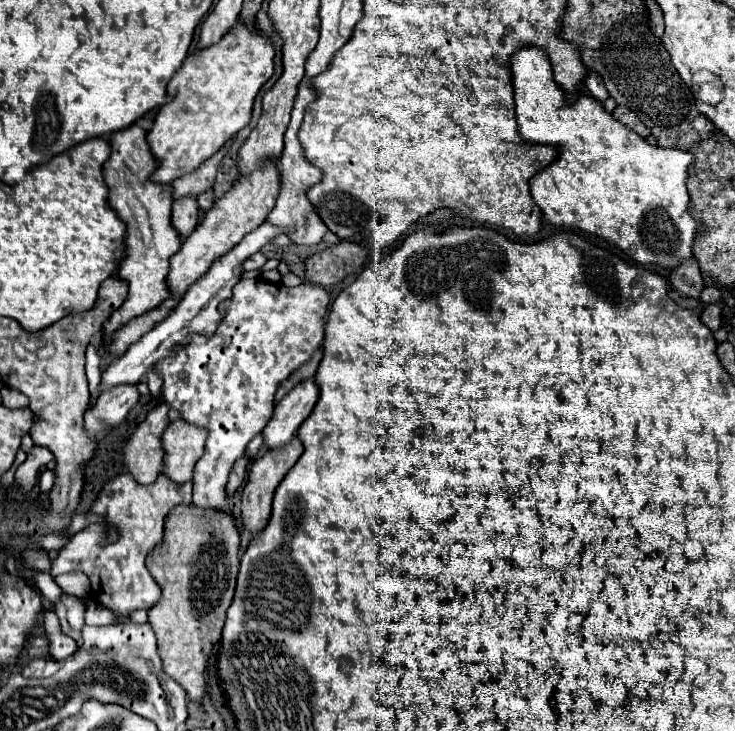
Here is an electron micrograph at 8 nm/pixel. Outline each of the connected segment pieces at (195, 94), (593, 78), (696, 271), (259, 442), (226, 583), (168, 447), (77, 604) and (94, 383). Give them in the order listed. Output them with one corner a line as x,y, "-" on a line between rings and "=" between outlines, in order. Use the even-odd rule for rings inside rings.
235,23
217,45
193,53
183,61
167,87
171,101
159,109
147,133
151,153
159,163
151,181
171,183
181,175
193,173
249,123
253,99
273,75
273,57
275,49
265,37
243,23
=
587,71
585,87
587,87
587,91
589,91
595,99
599,99
599,101
605,101
605,99
609,97
609,95
607,95
607,89
605,89
605,85
603,85
603,81
601,81
595,73
589,73
589,71
=
693,257
689,261
683,261
681,265
677,265
677,269
671,271
669,281
671,281
673,289
679,291
683,297
699,297
705,287
699,263
=
261,433
257,436
255,436
247,445
246,448
246,455
249,460
252,460
258,456
258,454
261,453
261,449
263,447
263,439
=
173,507
165,521
163,543
147,555
147,569
163,591
159,603
149,611
149,625
157,637
157,651
163,669
185,689
191,703
201,705
203,697
207,695
205,669
215,645
221,641
227,609
235,595
235,581
239,571
239,533
233,517
215,511
207,513
195,507
=
183,419
171,421
161,437
165,449
163,475
175,483
185,483
193,475
193,467
203,455
207,431
185,423
=
65,595
61,597
59,603
55,603
55,613
61,621
61,629
65,635
71,635
79,645
81,645
81,627
83,627
83,605
77,597
=
90,342
85,351
85,371
88,379
88,387
90,392
90,407
93,407
100,395
97,387
101,379
101,358
96,350
96,346

